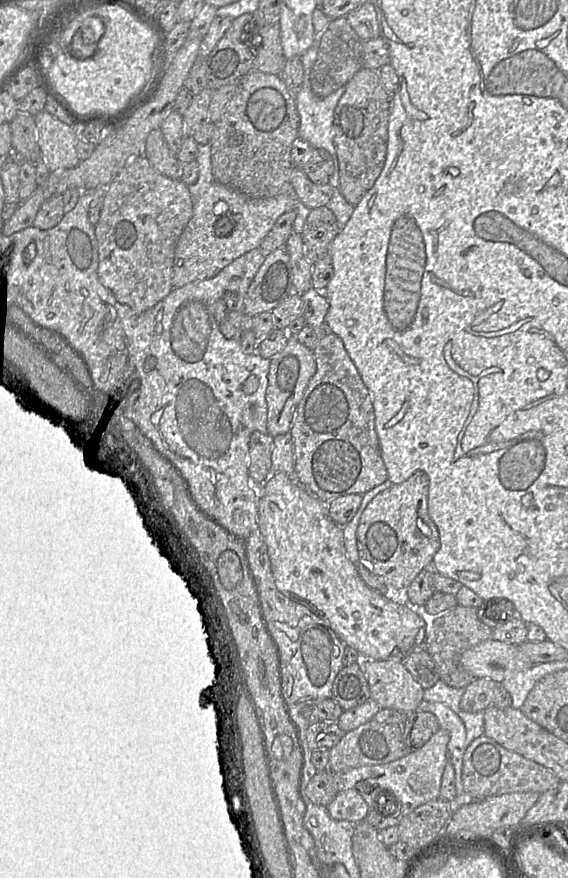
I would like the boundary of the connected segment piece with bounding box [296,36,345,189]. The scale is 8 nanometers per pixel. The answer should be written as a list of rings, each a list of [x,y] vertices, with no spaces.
[[[318,39],[316,40],[312,47],[310,47],[301,57],[301,63],[305,68],[306,78],[304,81],[304,89],[298,95],[298,101],[296,101],[297,110],[300,116],[300,127],[298,130],[298,136],[300,139],[308,142],[312,148],[323,148],[329,152],[333,160],[333,174],[328,182],[330,186],[334,189],[339,188],[339,160],[336,153],[336,148],[334,145],[334,111],[339,102],[339,99],[345,92],[345,87],[339,88],[334,93],[327,97],[320,98],[313,95],[311,91],[311,79],[310,79],[310,66],[316,59],[318,54]]]

